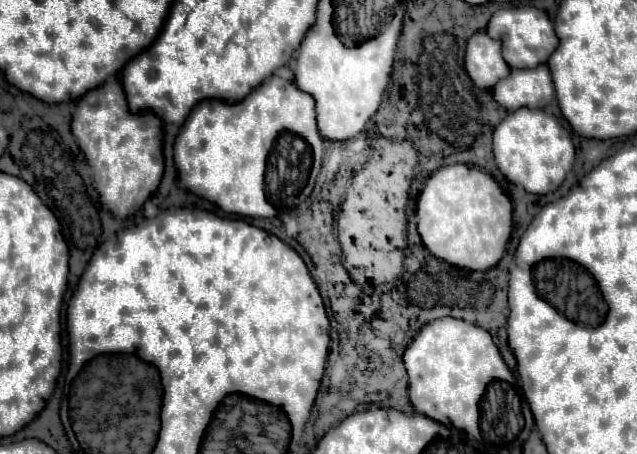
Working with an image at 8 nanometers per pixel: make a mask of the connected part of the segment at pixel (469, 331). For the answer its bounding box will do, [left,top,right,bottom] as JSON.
[403,318,515,438]

